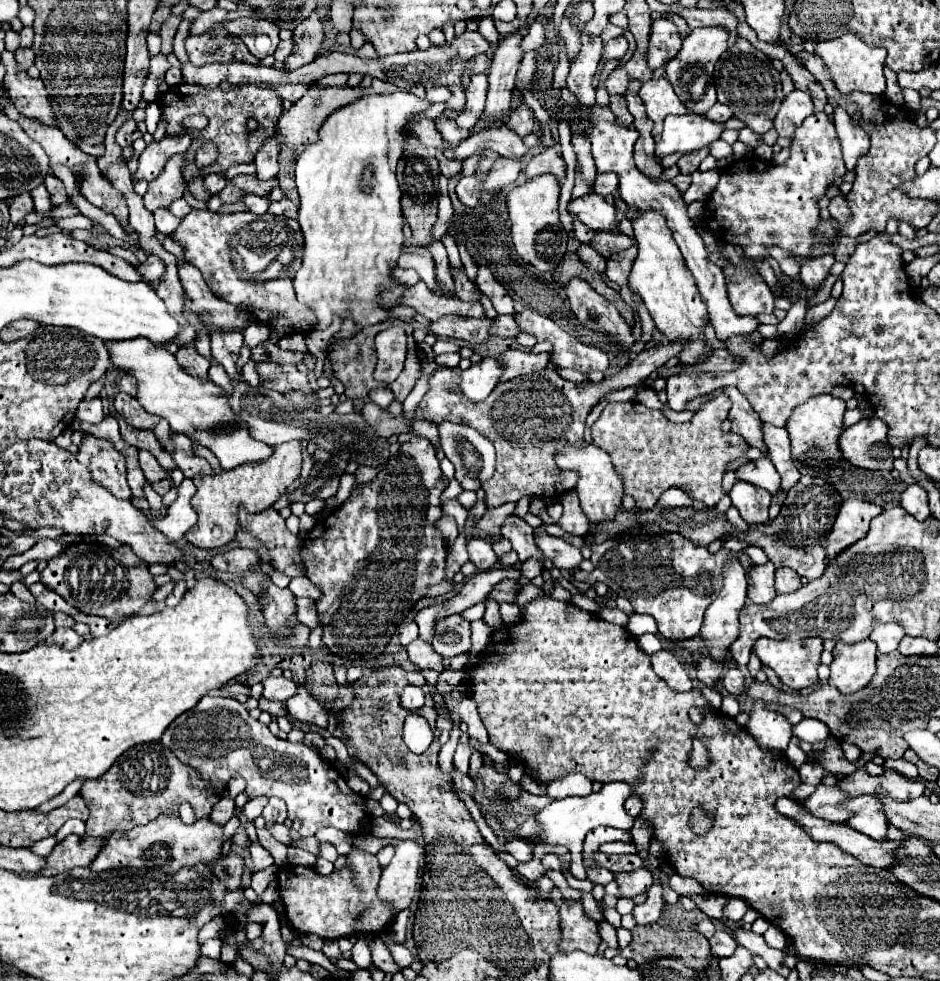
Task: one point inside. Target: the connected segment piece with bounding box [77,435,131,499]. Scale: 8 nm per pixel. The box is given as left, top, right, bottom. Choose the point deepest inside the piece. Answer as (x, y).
(107, 466)

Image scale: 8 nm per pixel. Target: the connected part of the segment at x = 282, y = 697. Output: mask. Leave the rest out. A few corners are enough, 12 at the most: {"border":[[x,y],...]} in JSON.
{"border":[[267,677],[263,697],[287,701],[297,693],[291,677]]}

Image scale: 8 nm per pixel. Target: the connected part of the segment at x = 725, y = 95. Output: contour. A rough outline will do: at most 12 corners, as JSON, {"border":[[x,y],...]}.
{"border":[[747,39],[715,67],[719,103],[757,135],[785,99],[779,71]]}

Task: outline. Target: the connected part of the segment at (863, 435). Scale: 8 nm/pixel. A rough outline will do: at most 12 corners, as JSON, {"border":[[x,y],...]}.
{"border":[[861,419],[839,439],[861,469],[891,471],[887,425]]}

